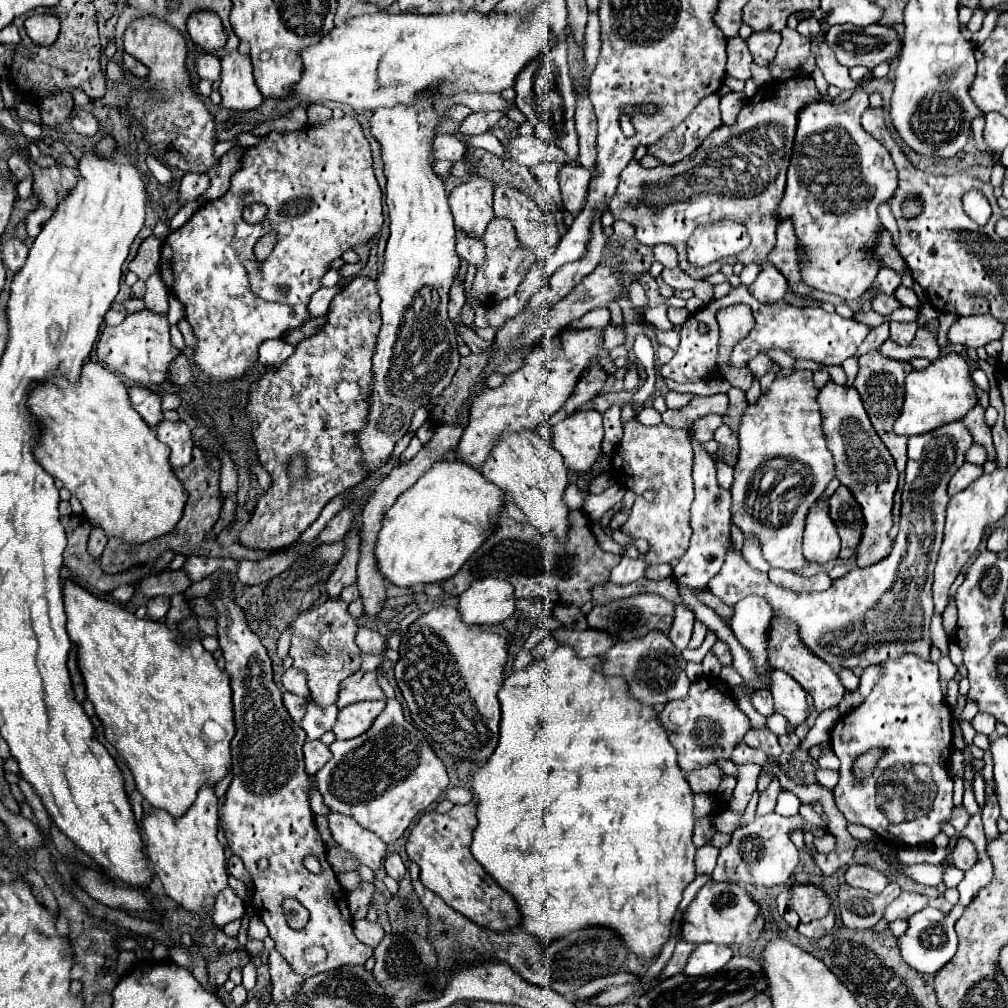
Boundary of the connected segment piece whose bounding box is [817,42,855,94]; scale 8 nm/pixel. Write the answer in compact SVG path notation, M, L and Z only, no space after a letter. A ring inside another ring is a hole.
M825 42L821 44L819 56L817 56L817 66L821 68L825 80L833 86L837 86L841 92L851 92L855 88L855 81L849 76L849 68L841 66L835 58L835 54L825 46Z

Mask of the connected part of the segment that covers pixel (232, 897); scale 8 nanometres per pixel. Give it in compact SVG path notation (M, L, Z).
M227 888L223 890L223 894L219 894L211 918L219 928L223 928L233 920L241 920L243 914L245 914L245 902L231 888Z

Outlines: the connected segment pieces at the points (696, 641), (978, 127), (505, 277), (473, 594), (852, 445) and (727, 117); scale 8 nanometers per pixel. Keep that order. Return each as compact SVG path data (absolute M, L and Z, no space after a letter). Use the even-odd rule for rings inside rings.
M695 620L695 630L693 630L693 638L691 638L689 648L701 646L701 642L703 642L703 638L705 638L705 632L707 632L707 626L705 626L701 620Z
M977 116L977 118L971 122L971 128L973 128L973 132L975 132L977 148L983 150L983 152L991 152L991 150L987 150L987 146L983 146L983 138L981 138L981 132L983 132L983 116Z
M493 218L493 222L489 222L487 232L483 236L483 244L487 246L487 264L483 264L477 270L471 296L479 298L481 302L493 302L493 300L501 302L503 298L509 298L511 294L515 294L515 290L523 282L525 274L533 266L535 256L531 250L525 250L519 246L519 240L513 230L513 222L503 220L503 218ZM517 248L519 248L519 254L517 254Z
M491 576L477 580L459 596L457 610L465 624L499 624L515 612L513 586Z
M829 380L819 390L817 404L821 408L823 434L827 440L827 448L835 460L837 478L841 484L849 486L851 492L855 492L855 498L863 508L865 534L863 534L863 542L857 548L857 564L867 566L871 562L877 562L891 548L891 540L887 538L887 532L893 522L891 508L893 508L893 496L897 490L899 474L895 470L895 462L891 454L887 454L887 448L883 446L879 434L871 426L869 416L863 408L861 396L853 386L843 386Z
M729 92L729 94L723 94L721 96L721 120L723 124L733 124L739 110L743 108L745 104L745 94L743 92Z

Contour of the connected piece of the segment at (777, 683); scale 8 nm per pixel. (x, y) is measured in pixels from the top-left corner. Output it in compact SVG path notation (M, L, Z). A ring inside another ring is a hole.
M779 669L771 672L771 679L773 684L770 691L774 699L775 712L783 714L793 726L805 724L809 716L805 690L791 676L783 674Z

